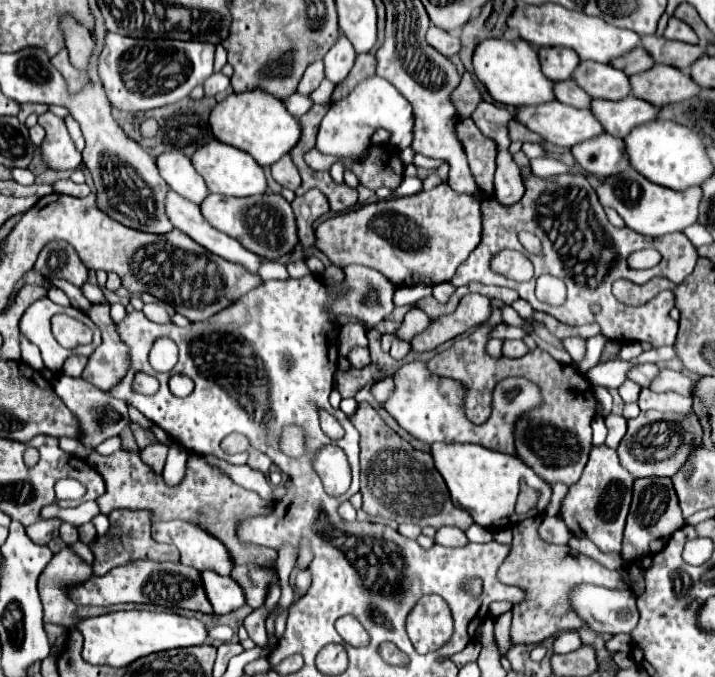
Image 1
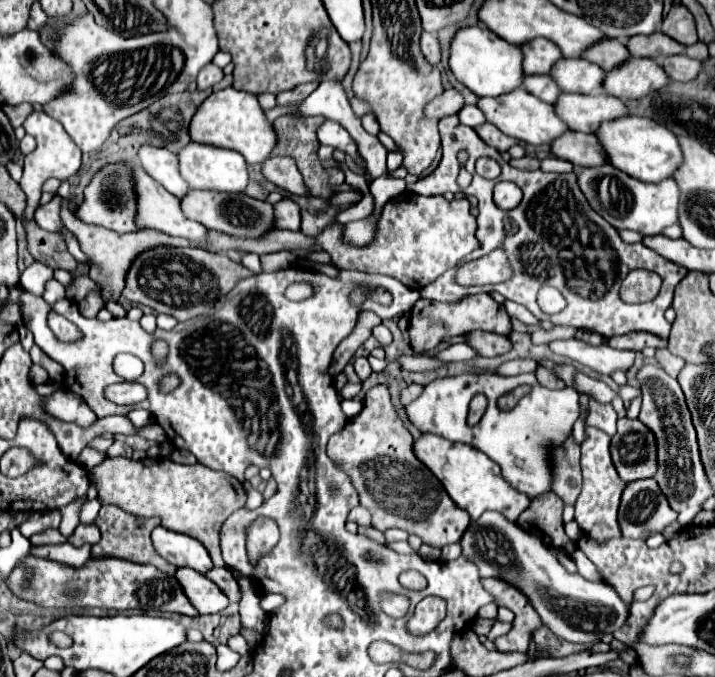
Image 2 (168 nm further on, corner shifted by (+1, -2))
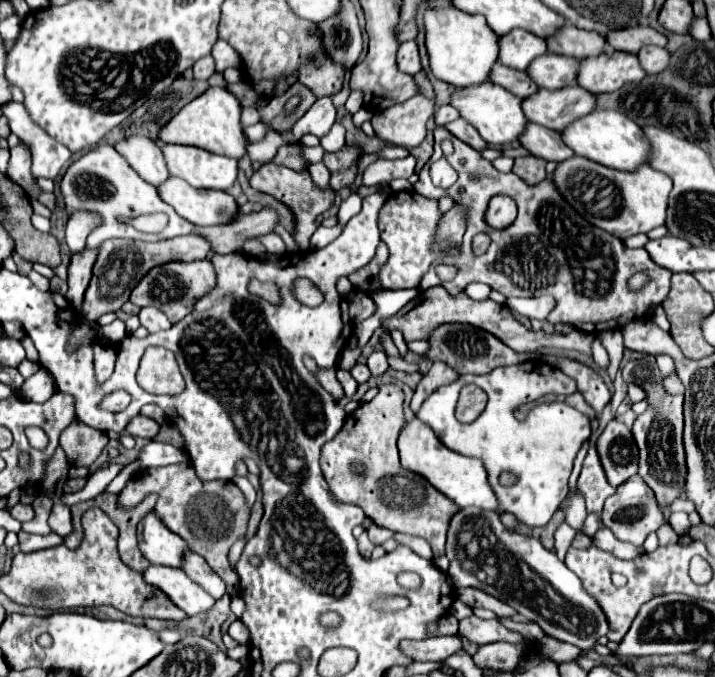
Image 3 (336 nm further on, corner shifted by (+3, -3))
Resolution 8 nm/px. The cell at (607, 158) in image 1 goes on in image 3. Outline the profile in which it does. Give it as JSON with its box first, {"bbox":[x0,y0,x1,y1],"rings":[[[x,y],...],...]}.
{"bbox":[518,122,574,162],"rings":[[[528,122],[528,126],[524,128],[524,134],[520,134],[518,142],[536,158],[562,162],[562,160],[574,156],[574,152],[562,142],[560,132],[548,130],[546,126],[540,126],[534,122]]]}

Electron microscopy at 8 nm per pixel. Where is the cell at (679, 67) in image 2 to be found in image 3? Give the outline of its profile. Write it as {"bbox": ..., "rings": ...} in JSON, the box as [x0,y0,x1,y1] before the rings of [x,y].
{"bbox":[640,46,668,74],"rings":[[[642,46],[640,48],[640,66],[648,72],[648,74],[658,74],[660,70],[664,70],[664,66],[668,66],[668,50],[660,48],[660,46]]]}

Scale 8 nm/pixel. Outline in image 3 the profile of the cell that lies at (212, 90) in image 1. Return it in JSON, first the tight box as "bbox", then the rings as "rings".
{"bbox":[194,54,214,80],"rings":[[[208,54],[204,58],[200,58],[194,64],[194,78],[196,80],[208,80],[214,74],[214,58]]]}

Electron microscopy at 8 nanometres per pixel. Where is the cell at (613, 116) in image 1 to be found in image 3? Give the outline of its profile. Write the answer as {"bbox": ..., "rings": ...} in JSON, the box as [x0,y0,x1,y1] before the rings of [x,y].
{"bbox":[522,86,596,132],"rings":[[[580,86],[560,90],[540,88],[536,94],[522,100],[522,110],[530,122],[562,132],[570,122],[586,116],[596,108],[596,98]]]}

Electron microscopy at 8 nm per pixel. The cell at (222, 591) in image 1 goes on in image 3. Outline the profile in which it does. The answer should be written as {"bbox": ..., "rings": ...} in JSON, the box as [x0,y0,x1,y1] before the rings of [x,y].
{"bbox":[142,566,216,616],"rings":[[[148,566],[142,574],[144,582],[150,586],[156,586],[168,598],[182,608],[188,616],[206,612],[216,602],[208,592],[200,590],[180,568],[168,568],[168,566]]]}

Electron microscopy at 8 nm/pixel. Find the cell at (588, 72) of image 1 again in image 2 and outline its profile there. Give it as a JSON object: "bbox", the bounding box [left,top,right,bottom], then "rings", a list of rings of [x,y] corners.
{"bbox":[554,59,606,95],"rings":[[[562,59],[558,65],[554,65],[554,81],[558,81],[558,87],[564,93],[582,93],[582,95],[592,95],[592,93],[606,93],[604,91],[604,71],[586,61],[586,59]]]}

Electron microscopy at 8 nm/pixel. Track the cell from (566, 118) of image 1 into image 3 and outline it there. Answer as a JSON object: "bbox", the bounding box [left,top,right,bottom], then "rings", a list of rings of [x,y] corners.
{"bbox":[450,82,528,146],"rings":[[[492,82],[456,88],[450,98],[450,104],[460,112],[460,116],[468,124],[472,124],[488,144],[494,144],[494,146],[514,142],[524,132],[524,126],[528,124],[528,120],[524,118],[520,102],[522,100],[518,96],[510,94],[508,90],[504,90],[502,86],[496,86]]]}

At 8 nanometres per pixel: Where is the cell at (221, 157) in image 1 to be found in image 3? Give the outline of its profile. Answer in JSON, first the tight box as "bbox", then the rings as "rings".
{"bbox":[162,144,238,190],"rings":[[[164,144],[162,152],[170,176],[182,178],[194,188],[228,190],[236,182],[238,162],[234,158],[182,144]]]}

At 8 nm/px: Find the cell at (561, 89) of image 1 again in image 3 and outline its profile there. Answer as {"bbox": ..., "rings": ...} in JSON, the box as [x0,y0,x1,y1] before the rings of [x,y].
{"bbox":[488,62,538,98],"rings":[[[496,62],[492,66],[492,70],[488,74],[488,82],[494,82],[494,84],[510,90],[518,98],[528,98],[530,94],[534,94],[538,90],[538,86],[534,82],[530,82],[526,72],[512,70],[508,66],[502,66],[500,62]]]}

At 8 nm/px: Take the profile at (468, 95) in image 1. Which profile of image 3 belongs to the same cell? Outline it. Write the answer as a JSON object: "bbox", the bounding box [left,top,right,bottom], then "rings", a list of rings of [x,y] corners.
{"bbox":[370,94,434,148],"rings":[[[418,94],[406,102],[376,112],[370,122],[374,126],[374,132],[382,140],[388,140],[396,146],[412,148],[424,140],[426,122],[434,116],[434,112],[434,100],[428,100],[426,96]]]}

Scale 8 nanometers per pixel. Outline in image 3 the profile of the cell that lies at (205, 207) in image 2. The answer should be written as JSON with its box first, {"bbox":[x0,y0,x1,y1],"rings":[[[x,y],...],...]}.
{"bbox":[156,178,238,226],"rings":[[[168,178],[156,190],[166,204],[196,226],[228,224],[238,214],[234,198],[222,190],[196,190],[180,178]]]}

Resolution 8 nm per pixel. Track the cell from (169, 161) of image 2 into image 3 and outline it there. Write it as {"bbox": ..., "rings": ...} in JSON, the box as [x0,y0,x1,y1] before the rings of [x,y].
{"bbox":[114,136,168,186],"rings":[[[130,136],[114,144],[116,152],[126,158],[126,162],[144,178],[148,184],[158,186],[168,178],[168,170],[164,166],[164,156],[160,146],[144,136]]]}

